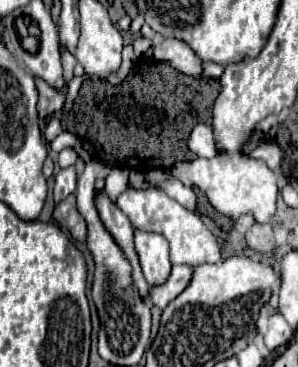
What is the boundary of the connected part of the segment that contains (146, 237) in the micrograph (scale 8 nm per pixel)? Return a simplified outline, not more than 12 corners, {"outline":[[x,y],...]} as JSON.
{"outline":[[134,231],[136,253],[146,281],[166,283],[168,241]]}

